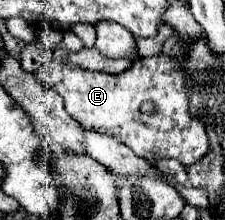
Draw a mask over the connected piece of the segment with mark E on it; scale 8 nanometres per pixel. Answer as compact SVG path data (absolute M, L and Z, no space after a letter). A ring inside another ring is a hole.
M158 55L158 57L140 57L132 63L130 69L118 75L108 75L108 73L98 73L98 71L86 71L70 63L62 61L50 61L42 65L36 71L36 77L40 83L48 89L54 89L56 93L62 95L64 107L72 119L76 119L80 125L112 135L124 145L128 145L138 157L154 163L160 159L178 159L182 165L192 165L196 163L206 151L208 151L208 135L204 131L204 125L198 119L192 119L188 115L188 85L186 85L186 75L182 65L178 61L172 61L168 55ZM150 99L156 105L156 115L144 115L140 113L142 101Z

